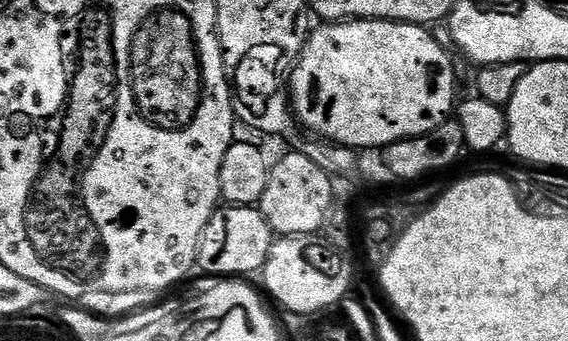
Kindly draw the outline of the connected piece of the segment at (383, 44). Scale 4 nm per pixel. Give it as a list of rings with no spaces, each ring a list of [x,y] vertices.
[[[374,19],[336,21],[334,23],[323,23],[320,26],[320,29],[312,28],[310,30],[307,42],[303,44],[299,60],[296,61],[295,68],[289,74],[289,100],[293,106],[293,117],[298,124],[300,121],[311,132],[308,134],[341,145],[345,149],[356,151],[377,149],[379,151],[398,141],[409,140],[411,137],[424,136],[452,116],[453,110],[457,105],[457,96],[455,97],[457,74],[453,64],[453,57],[450,57],[439,46],[439,41],[430,33],[432,31],[430,28],[421,25],[409,25],[405,21],[377,21]]]

